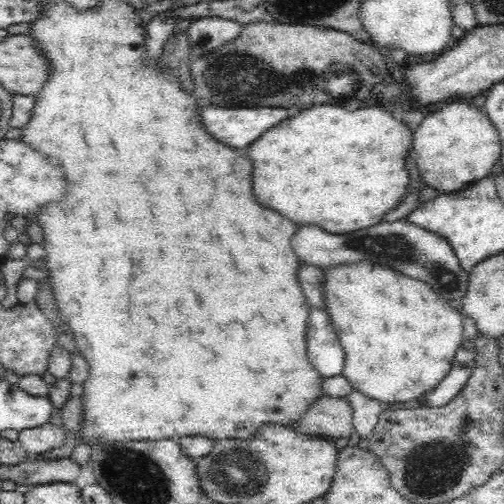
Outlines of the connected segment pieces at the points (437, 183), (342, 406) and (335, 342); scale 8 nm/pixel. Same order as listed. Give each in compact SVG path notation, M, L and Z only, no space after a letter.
M452 102L444 106L432 116L424 118L424 122L417 126L414 132L414 152L418 152L418 172L421 174L423 187L430 186L439 194L462 191L472 183L492 175L492 168L501 157L501 140L497 128L492 124L484 109L468 104Z
M325 395L307 409L293 430L304 435L348 439L354 428L350 404L343 398Z
M324 309L308 312L306 357L323 378L342 374L344 351Z

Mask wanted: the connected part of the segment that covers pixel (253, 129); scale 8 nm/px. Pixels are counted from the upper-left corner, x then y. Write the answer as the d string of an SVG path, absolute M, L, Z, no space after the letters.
M203 103L198 115L201 125L214 140L232 148L246 148L269 128L288 118L286 112L288 109L278 107L214 108Z

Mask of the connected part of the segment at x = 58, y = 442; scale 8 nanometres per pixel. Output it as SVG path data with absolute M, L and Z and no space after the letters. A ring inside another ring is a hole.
M46 422L42 426L19 431L17 439L30 457L37 457L43 452L60 448L65 442L65 429Z

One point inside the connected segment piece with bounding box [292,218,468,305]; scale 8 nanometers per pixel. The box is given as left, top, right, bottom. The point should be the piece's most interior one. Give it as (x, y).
(410, 250)

